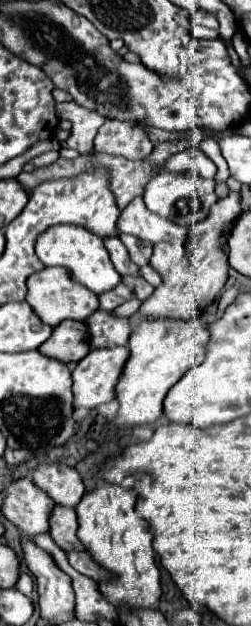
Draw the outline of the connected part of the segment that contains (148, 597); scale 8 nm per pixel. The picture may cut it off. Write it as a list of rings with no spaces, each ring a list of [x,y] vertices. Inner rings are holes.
[[[103,483],[97,489],[85,493],[75,509],[79,517],[77,537],[83,541],[83,545],[89,549],[89,553],[99,565],[117,575],[117,579],[113,581],[99,583],[99,591],[107,597],[109,603],[113,603],[115,607],[127,603],[137,609],[141,607],[155,609],[161,597],[159,569],[153,555],[151,529],[149,525],[145,525],[141,517],[137,517],[135,501],[137,501],[137,487],[133,485]]]

